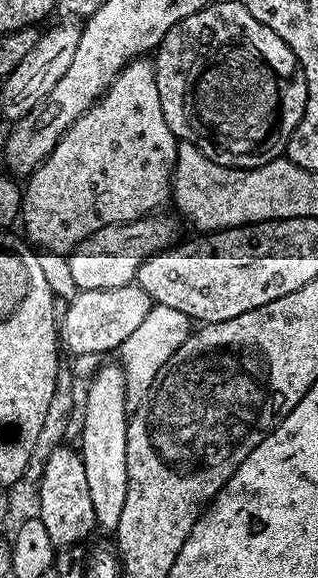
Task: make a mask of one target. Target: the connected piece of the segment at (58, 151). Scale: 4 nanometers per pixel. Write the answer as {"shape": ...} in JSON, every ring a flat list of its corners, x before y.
{"shape":[[148,57,133,59,117,73,112,84,92,107,86,109,86,113,82,113,70,129,66,129,43,163,27,176,22,204,23,234,27,242,40,251,67,256,86,237,106,225,129,223,153,214,159,208,156,206,164,198,169,198,177,144,176,134,170,125,166,125,166,117,162,117,162,97,158,97,155,62]]}

